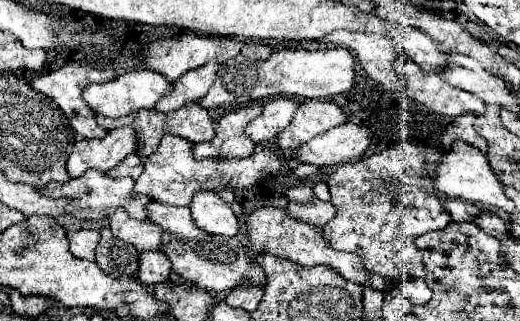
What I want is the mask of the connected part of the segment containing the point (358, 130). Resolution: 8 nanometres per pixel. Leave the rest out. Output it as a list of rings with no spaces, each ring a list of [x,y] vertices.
[[[346,122],[324,134],[314,136],[310,142],[302,144],[292,156],[298,162],[312,166],[334,166],[360,158],[370,144],[370,134],[364,126]]]

